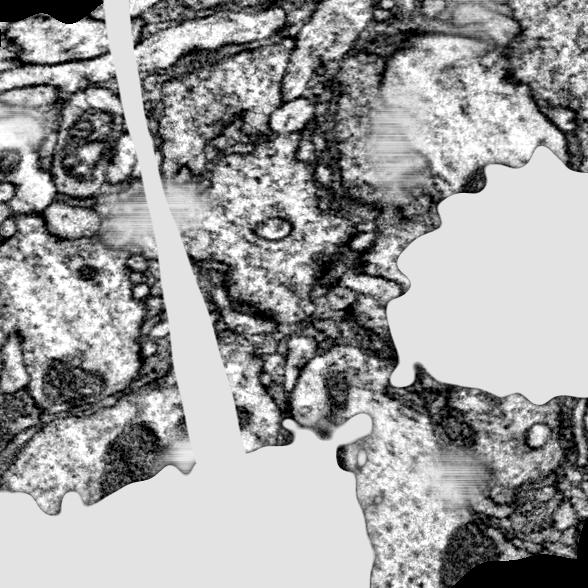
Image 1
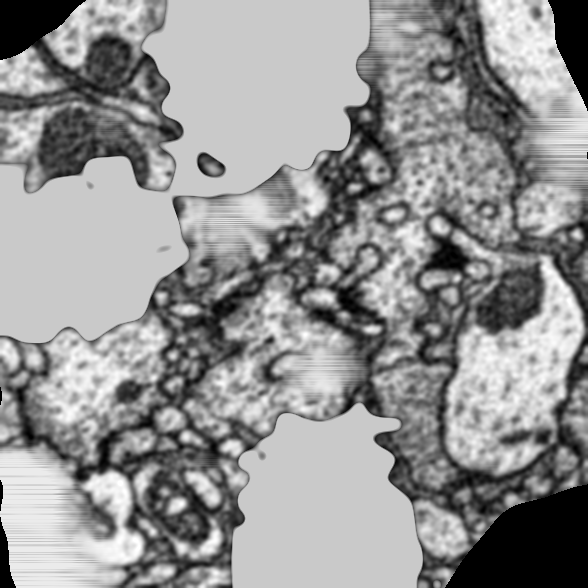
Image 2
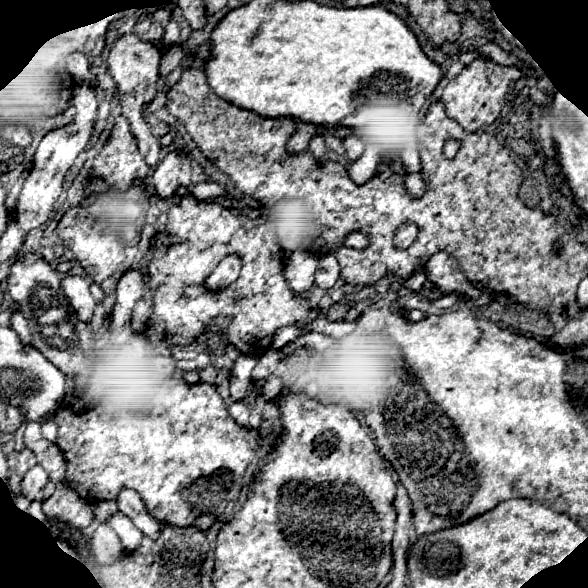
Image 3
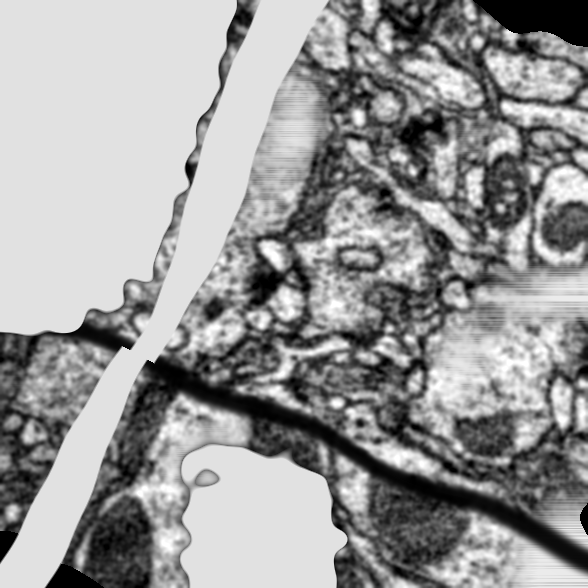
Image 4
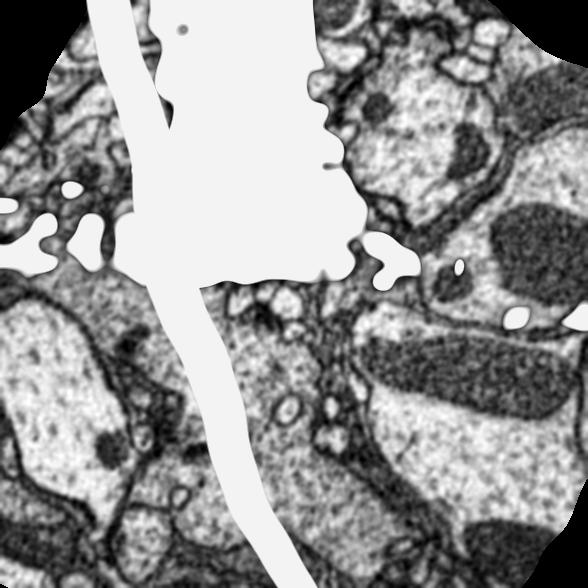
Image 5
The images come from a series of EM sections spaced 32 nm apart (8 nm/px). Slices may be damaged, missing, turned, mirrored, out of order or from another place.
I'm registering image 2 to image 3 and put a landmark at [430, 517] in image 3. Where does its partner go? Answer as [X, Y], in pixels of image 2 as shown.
[142, 81]

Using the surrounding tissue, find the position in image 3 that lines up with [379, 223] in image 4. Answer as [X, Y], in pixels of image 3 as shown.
[187, 257]

